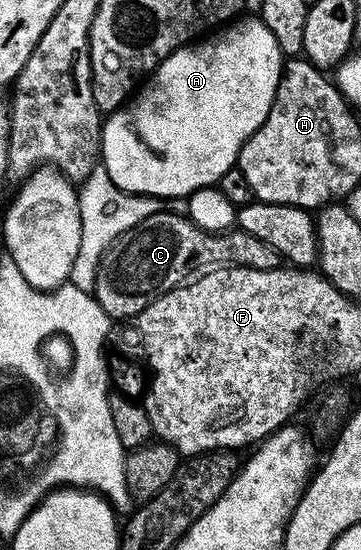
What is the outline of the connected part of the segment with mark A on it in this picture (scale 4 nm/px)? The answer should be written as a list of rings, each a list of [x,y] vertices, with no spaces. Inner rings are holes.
[[[259,18],[244,19],[170,54],[143,81],[127,107],[116,109],[103,121],[100,160],[114,186],[133,196],[151,196],[167,202],[171,196],[187,198],[199,188],[211,188],[231,168],[233,171],[240,148],[262,126],[274,102],[282,71],[282,53],[278,42],[274,42],[274,34],[266,30]]]

